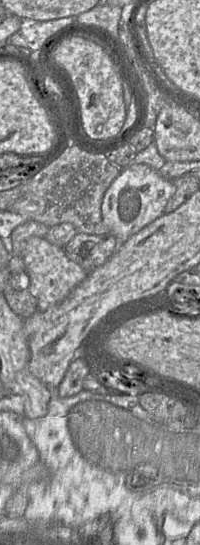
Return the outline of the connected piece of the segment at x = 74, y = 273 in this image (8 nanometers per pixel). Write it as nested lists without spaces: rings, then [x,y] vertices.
[[[43,237],[27,240],[24,264],[31,280],[31,294],[37,299],[38,311],[46,311],[63,301],[88,275],[80,265],[67,257],[64,247],[51,244]]]

